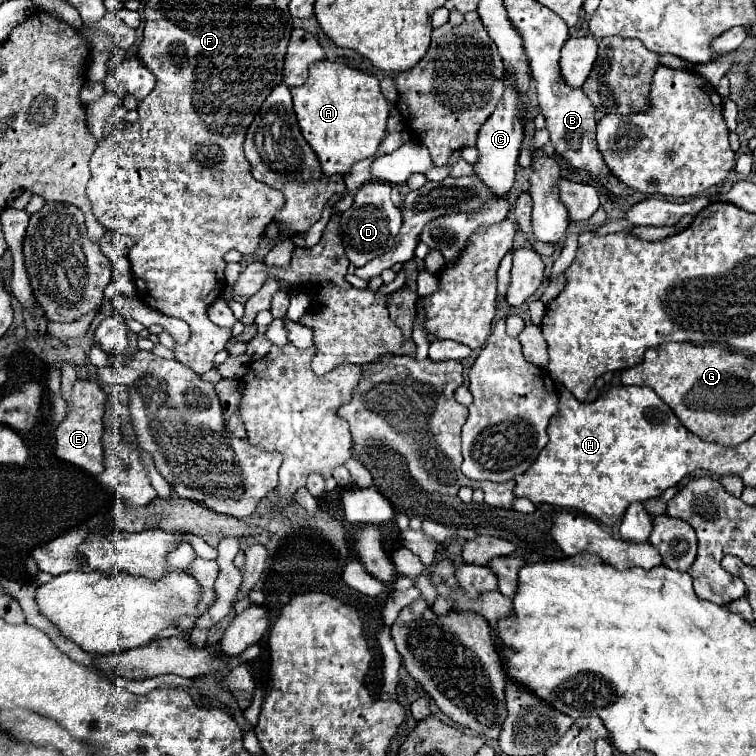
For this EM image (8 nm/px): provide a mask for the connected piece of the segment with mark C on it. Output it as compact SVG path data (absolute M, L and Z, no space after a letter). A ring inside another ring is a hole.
M505 83L505 95L501 99L501 103L495 107L493 115L481 125L479 135L477 135L477 151L479 151L479 159L473 165L473 175L493 193L493 195L505 195L513 183L515 183L515 169L517 169L517 159L519 159L519 151L521 151L521 141L523 141L523 133L521 133L521 119L519 119L519 111L517 111L517 91L513 91L513 87L509 87L509 83Z

